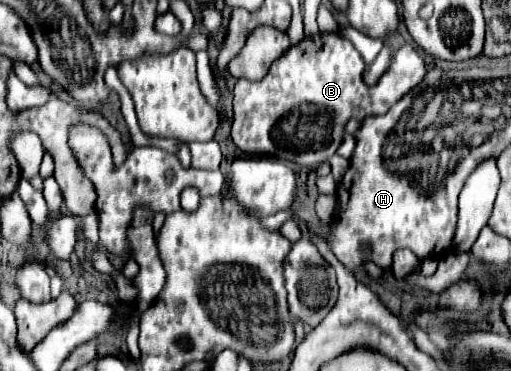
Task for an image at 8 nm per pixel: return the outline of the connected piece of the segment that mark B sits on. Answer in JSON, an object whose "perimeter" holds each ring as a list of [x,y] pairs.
{"perimeter":[[[319,34],[317,38],[301,40],[299,44],[291,46],[287,54],[283,54],[271,64],[263,80],[251,82],[241,78],[235,84],[235,90],[233,90],[235,120],[231,128],[233,142],[247,154],[265,154],[279,160],[291,160],[301,166],[311,166],[311,164],[329,160],[341,146],[343,126],[353,114],[357,120],[363,120],[365,116],[371,116],[371,114],[385,114],[397,100],[401,100],[401,96],[405,96],[411,88],[415,88],[423,80],[427,72],[427,64],[413,46],[405,44],[395,54],[391,66],[385,70],[385,74],[375,84],[375,88],[363,82],[363,70],[365,70],[365,62],[361,54],[355,50],[355,46],[349,40],[341,38],[339,34]]]}

